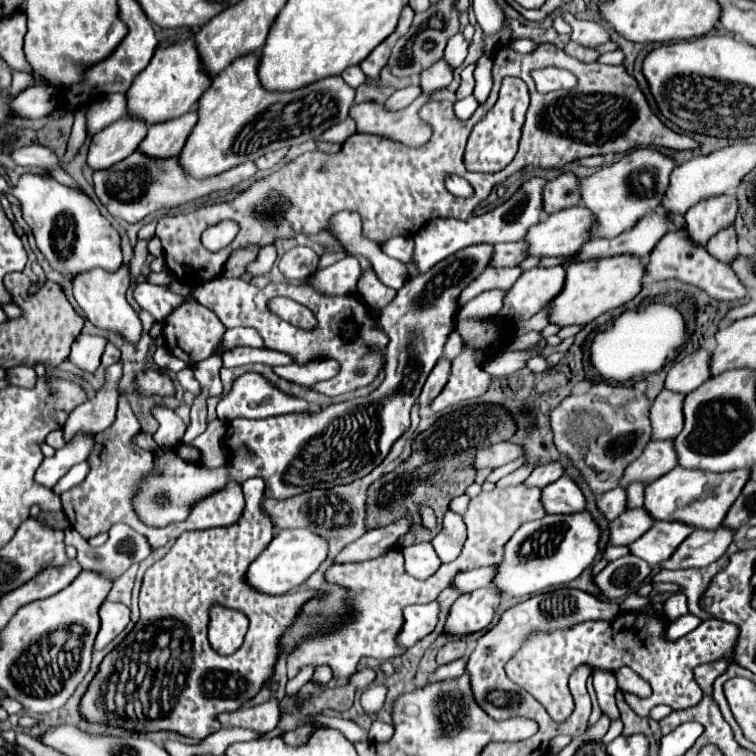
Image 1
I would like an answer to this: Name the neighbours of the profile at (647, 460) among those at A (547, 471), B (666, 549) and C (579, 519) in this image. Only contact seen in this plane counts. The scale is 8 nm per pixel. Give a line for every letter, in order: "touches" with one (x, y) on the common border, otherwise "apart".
A: apart
B: apart
C: apart

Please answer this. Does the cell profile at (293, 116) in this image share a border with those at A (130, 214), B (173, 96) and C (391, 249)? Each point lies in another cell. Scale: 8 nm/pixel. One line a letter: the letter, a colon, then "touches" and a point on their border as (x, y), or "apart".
A: touches (211, 175)
B: touches (201, 94)
C: apart

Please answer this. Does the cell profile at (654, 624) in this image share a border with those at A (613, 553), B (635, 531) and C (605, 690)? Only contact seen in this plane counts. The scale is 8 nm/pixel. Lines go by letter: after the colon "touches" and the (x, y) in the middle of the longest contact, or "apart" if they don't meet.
A: apart
B: apart
C: touches (603, 670)

